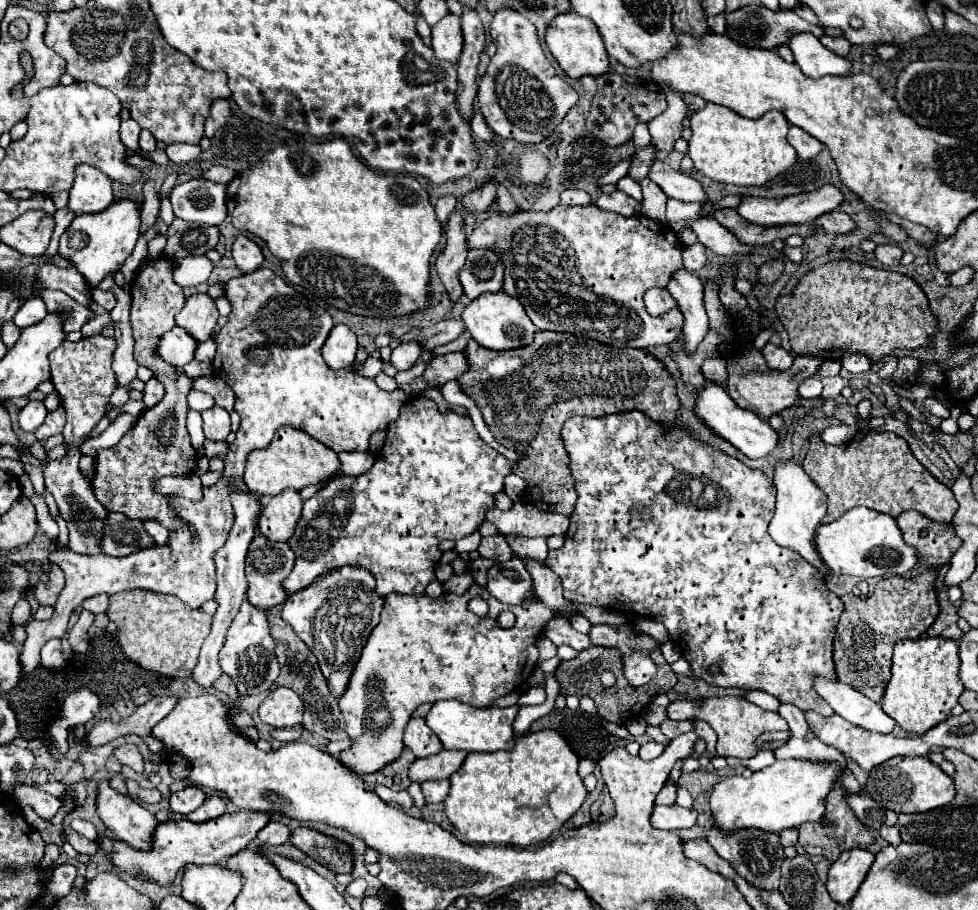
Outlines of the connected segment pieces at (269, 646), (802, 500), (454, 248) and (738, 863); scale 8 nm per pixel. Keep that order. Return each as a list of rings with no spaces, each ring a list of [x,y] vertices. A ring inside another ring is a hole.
[[[243,601],[239,615],[235,617],[231,629],[227,631],[225,645],[219,651],[219,665],[223,673],[227,673],[233,679],[241,695],[261,695],[271,689],[271,685],[279,675],[279,663],[275,661],[273,649],[275,645],[273,637],[269,635],[269,623],[265,611]]]
[[[785,459],[775,465],[773,485],[777,487],[777,507],[775,507],[775,517],[771,519],[771,525],[769,525],[769,535],[773,537],[775,543],[797,551],[805,561],[817,567],[819,573],[825,577],[827,567],[819,561],[819,555],[813,547],[813,535],[821,523],[821,517],[827,513],[827,497],[819,491],[817,483],[809,479],[803,467],[793,459]]]
[[[453,211],[447,223],[447,247],[443,253],[437,257],[437,275],[443,281],[451,303],[457,303],[459,297],[463,295],[463,287],[457,279],[459,271],[465,265],[467,257],[467,233],[463,225],[463,217],[459,211]]]
[[[711,827],[709,829],[709,843],[711,847],[735,867],[735,871],[751,883],[751,887],[763,887],[765,891],[777,891],[779,881],[781,881],[781,863],[785,859],[783,847],[779,843],[779,835],[767,833],[767,831],[757,831],[757,829],[745,829],[739,833],[725,835],[719,829]]]

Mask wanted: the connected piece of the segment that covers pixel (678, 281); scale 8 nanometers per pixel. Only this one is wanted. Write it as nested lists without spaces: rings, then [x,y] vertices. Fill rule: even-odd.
[[[683,269],[673,275],[667,289],[671,297],[677,301],[681,313],[685,315],[681,349],[683,353],[693,355],[693,349],[699,347],[699,343],[705,339],[709,329],[707,313],[703,307],[703,283],[695,273]]]

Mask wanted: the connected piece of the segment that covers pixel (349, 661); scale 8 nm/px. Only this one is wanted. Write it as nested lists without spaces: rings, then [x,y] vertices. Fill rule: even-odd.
[[[341,567],[321,575],[313,585],[285,601],[281,617],[317,657],[321,673],[335,699],[347,689],[351,671],[363,651],[363,643],[367,643],[367,637],[379,625],[381,609],[383,599],[375,593],[375,579],[361,567]]]

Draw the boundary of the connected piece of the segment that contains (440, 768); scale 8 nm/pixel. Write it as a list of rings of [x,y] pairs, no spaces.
[[[439,751],[439,755],[429,755],[423,759],[415,759],[411,763],[409,777],[417,783],[429,781],[429,779],[449,779],[457,771],[457,767],[463,765],[467,753],[465,751]]]

